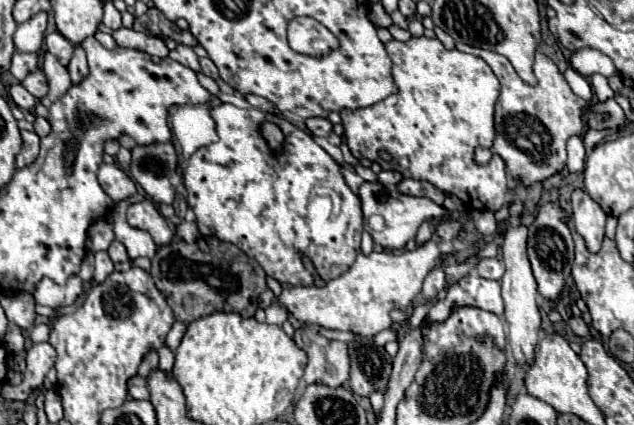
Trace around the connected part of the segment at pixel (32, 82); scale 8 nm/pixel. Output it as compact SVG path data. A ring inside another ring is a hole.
M42 68L32 70L32 72L24 78L22 86L24 86L32 96L36 96L36 98L44 98L44 96L48 94L48 80L46 80Z

